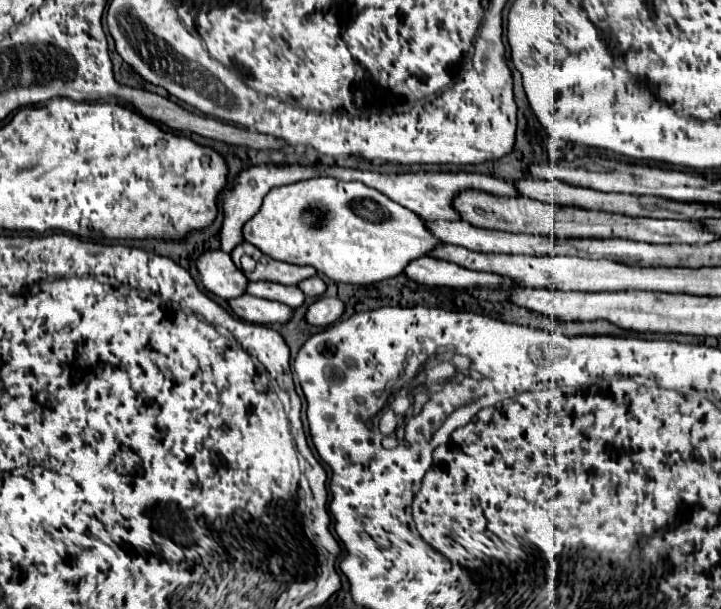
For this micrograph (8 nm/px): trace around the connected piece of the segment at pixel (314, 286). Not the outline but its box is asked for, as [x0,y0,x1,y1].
[297,277,325,297]

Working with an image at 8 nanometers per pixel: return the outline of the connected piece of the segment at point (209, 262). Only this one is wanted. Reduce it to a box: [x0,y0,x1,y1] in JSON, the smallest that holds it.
[197,249,249,299]

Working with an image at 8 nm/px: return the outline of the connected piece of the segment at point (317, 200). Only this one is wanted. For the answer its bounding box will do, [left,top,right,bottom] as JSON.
[243,177,439,285]

